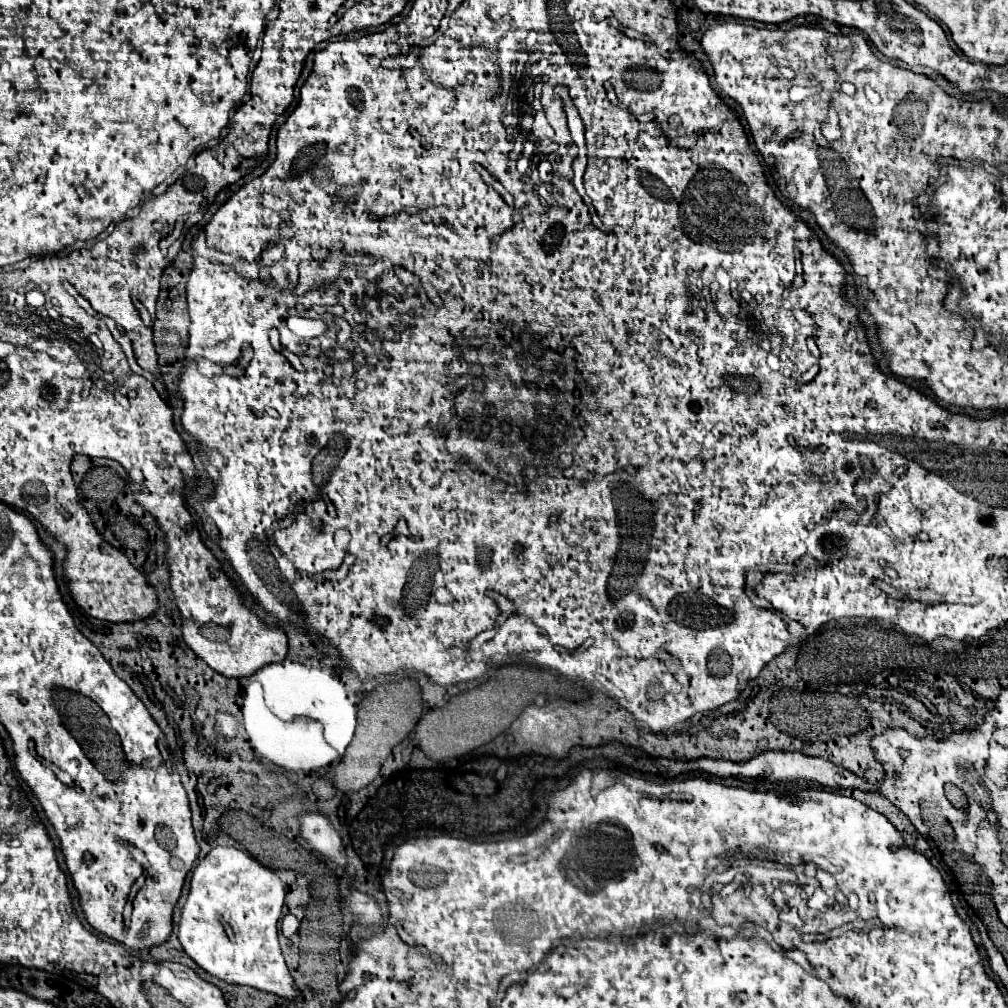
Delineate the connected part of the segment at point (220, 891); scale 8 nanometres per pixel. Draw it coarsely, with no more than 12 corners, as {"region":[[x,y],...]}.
{"region":[[218,846],[194,870],[184,952],[224,982],[296,1000],[284,888]]}

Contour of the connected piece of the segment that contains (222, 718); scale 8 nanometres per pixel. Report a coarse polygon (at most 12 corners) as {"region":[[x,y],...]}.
{"region":[[228,712],[216,714],[218,730],[232,738],[236,734],[236,718]]}

